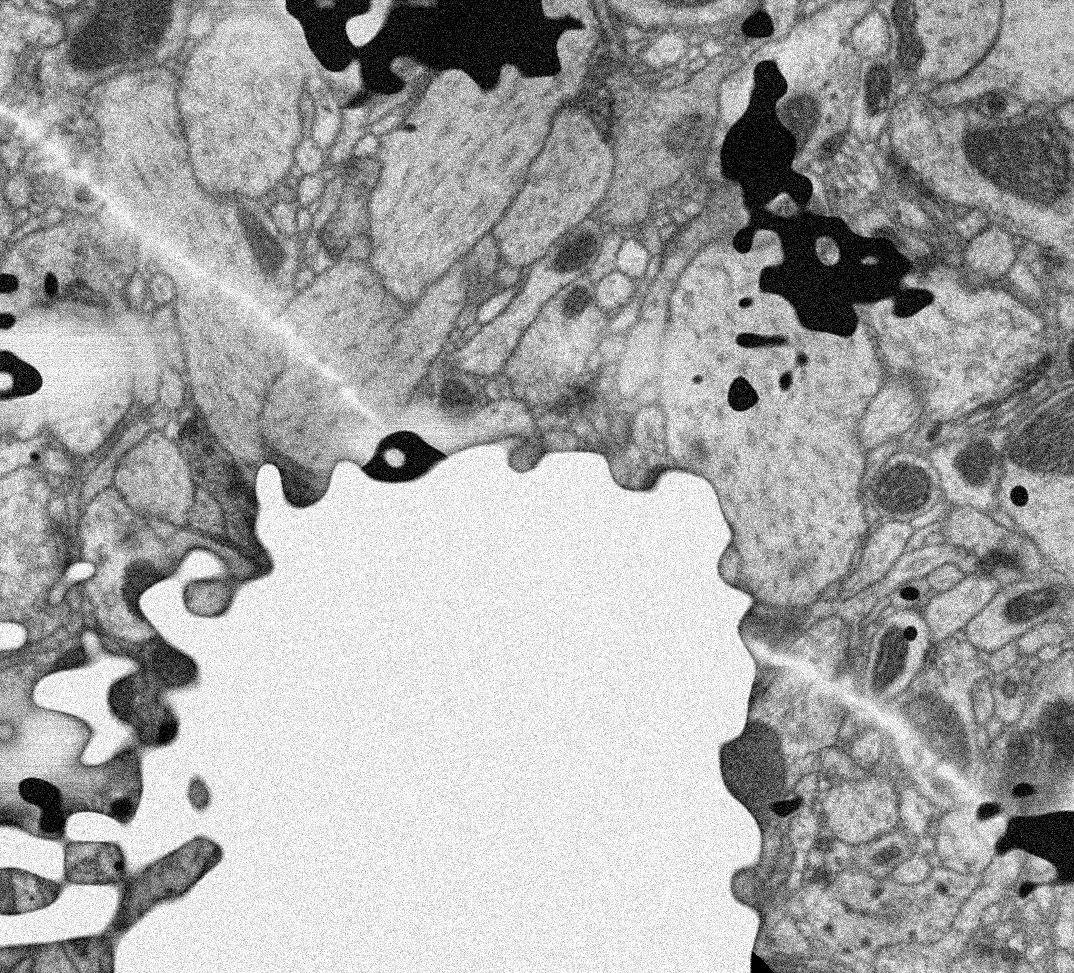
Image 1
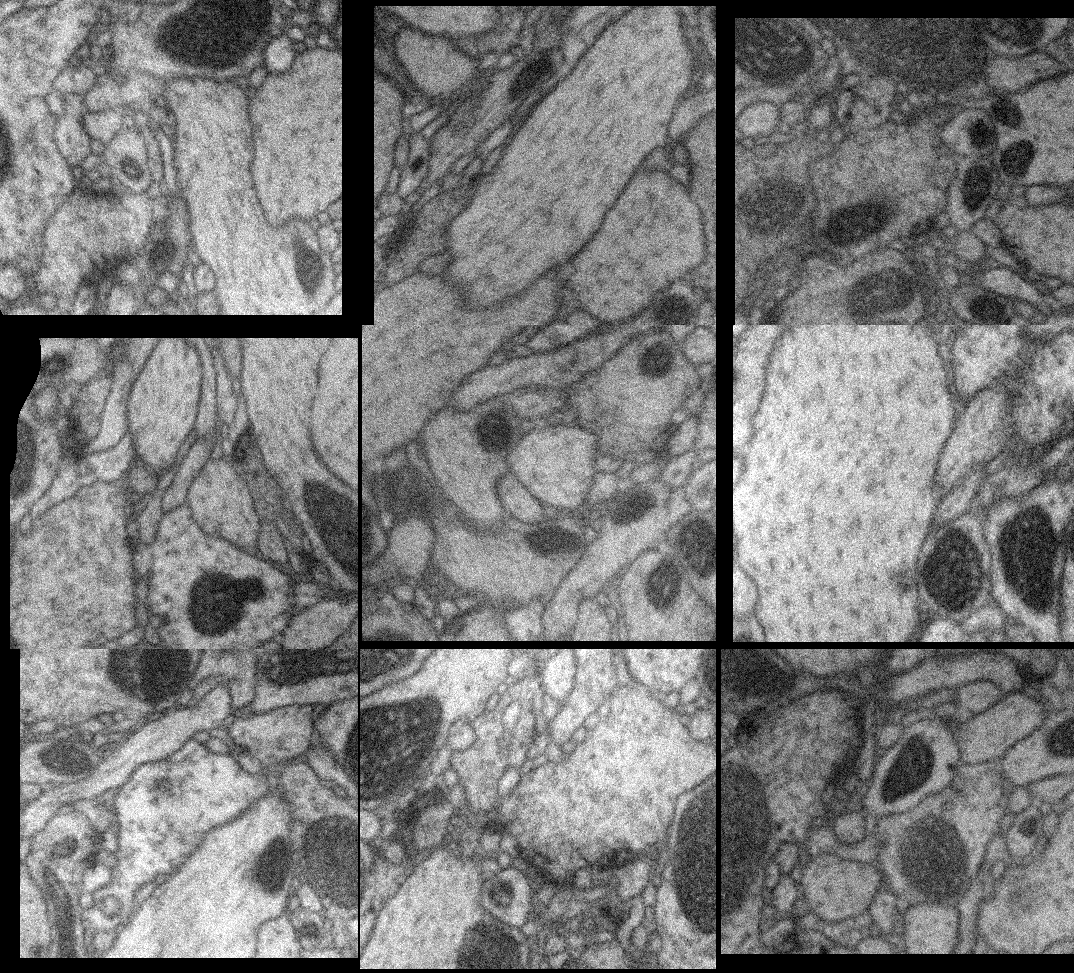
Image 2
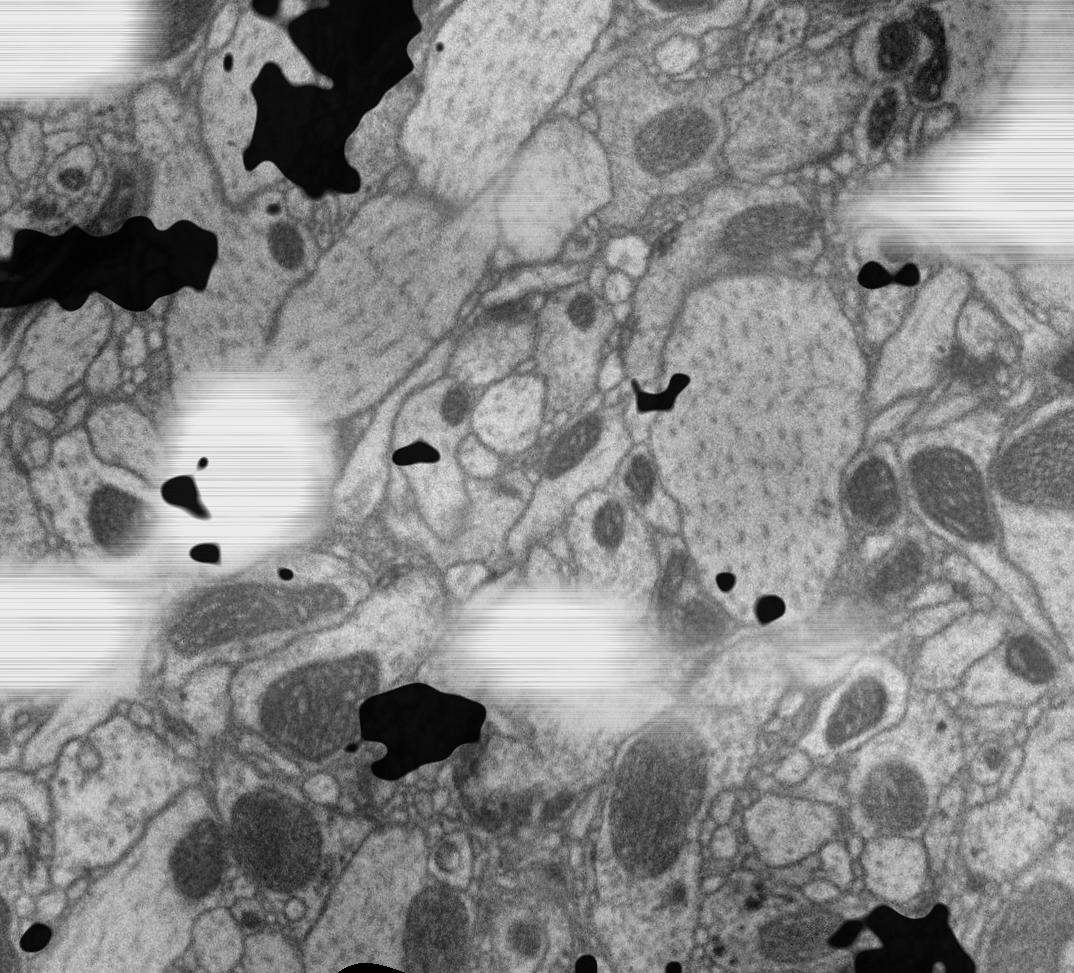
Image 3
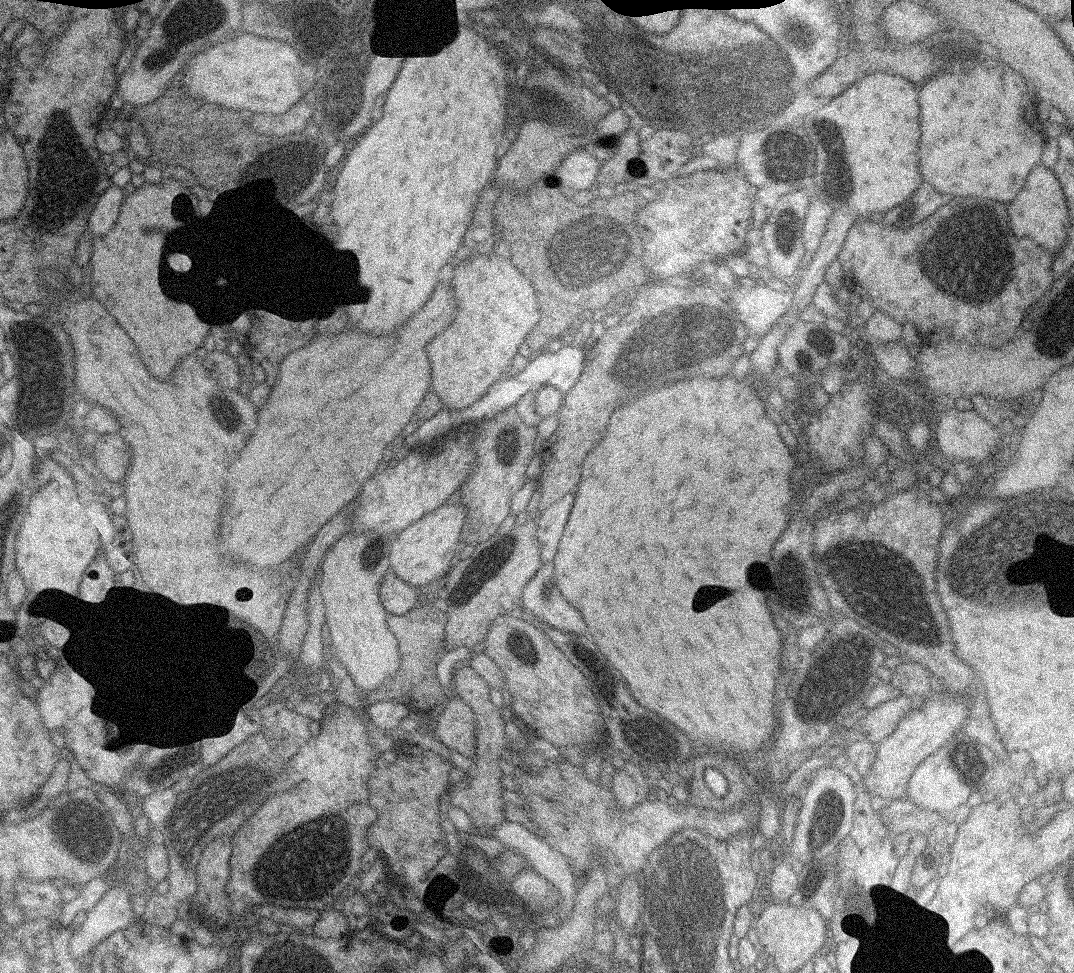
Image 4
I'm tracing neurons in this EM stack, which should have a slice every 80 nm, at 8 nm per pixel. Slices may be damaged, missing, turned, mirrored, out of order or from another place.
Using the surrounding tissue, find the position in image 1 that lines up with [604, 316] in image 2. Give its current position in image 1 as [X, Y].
[516, 268]

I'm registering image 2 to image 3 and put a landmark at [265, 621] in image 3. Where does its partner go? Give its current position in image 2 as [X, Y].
[353, 661]

